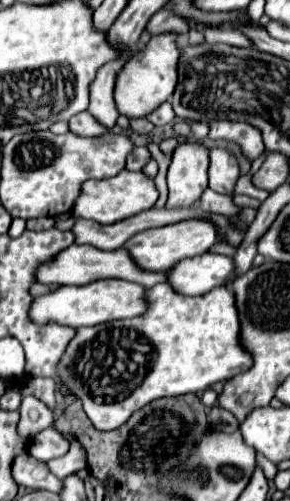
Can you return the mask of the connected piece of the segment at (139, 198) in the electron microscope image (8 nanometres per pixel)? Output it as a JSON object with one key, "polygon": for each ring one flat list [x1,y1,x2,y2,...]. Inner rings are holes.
{"polygon":[[122,171,114,177,108,179,88,179,80,187,80,195,74,201,72,213,78,219,92,219,100,225,112,225,118,223,130,215,136,215,144,209,150,209,158,201,158,191,154,187,154,181,146,177,142,171,132,173,132,171]]}

